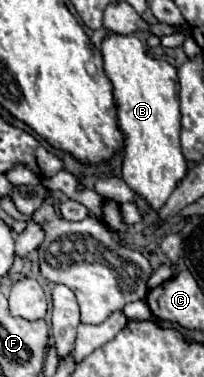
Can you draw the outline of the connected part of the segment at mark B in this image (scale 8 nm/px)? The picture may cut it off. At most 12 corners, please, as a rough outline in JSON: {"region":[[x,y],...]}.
{"region":[[102,42],[122,178],[160,210],[186,176],[178,70]]}

